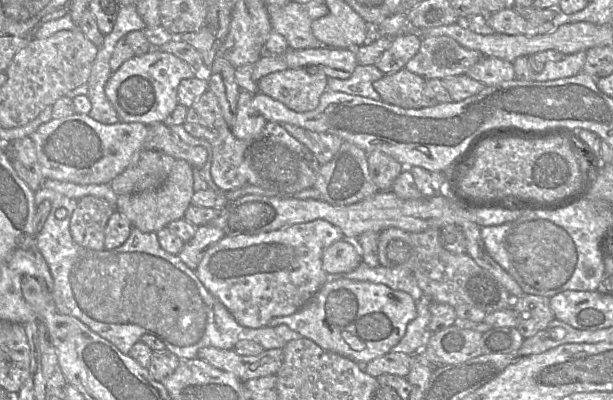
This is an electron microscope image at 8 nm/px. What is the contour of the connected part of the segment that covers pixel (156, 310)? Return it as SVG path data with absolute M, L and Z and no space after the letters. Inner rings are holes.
M46 179L45 182L43 183L43 188L35 192L36 211L39 205L45 200L48 200L51 204L49 215L41 231L36 236L36 245L41 255L43 256L44 260L46 261L48 268L50 270L50 273L52 275L53 282L54 282L53 298L54 298L56 309L61 315L69 315L79 319L85 325L87 325L92 331L99 334L101 337L105 338L106 340L111 342L113 345L115 345L124 354L129 354L132 346L137 341L140 340L140 337L142 335L149 334L159 338L164 343L166 350L176 355L180 360L189 360L189 359L197 358L198 352L205 347L215 347L218 349L233 349L235 344L240 340L255 341L259 343L264 348L264 350L269 350L269 349L283 349L290 341L298 340L302 338L302 336L298 332L290 329L288 326L284 324L281 324L275 327L266 326L266 327L256 328L256 329L241 326L235 320L232 314L228 311L228 309L214 295L212 295L207 290L207 288L198 279L194 270L188 268L177 255L168 253L167 251L161 248L157 238L157 233L155 232L144 233L144 232L141 232L139 229L133 227L125 243L122 244L120 247L111 249L111 250L103 249L100 251L96 251L96 250L91 250L80 246L73 240L71 236L70 218L76 208L77 200L79 200L84 196L94 196L100 199L104 199L114 206L116 205L117 199L118 199L118 195L114 193L110 184L79 185L76 183L58 181L53 179ZM60 208L66 209L67 215L65 216L64 219L58 219L55 216L56 211Z

